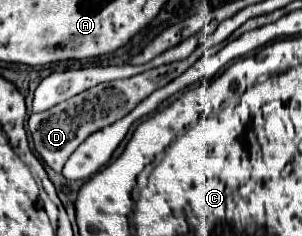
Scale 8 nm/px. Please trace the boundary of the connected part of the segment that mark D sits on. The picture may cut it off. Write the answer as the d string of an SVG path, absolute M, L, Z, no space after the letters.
M175 63L171 65L163 65L163 67L155 67L149 69L137 77L129 77L129 79L121 79L121 81L109 81L109 83L101 83L81 95L75 95L73 99L67 99L65 103L59 103L53 107L53 111L43 111L43 113L35 113L29 117L29 131L35 143L37 153L41 155L41 159L55 171L61 173L65 161L69 159L69 155L95 131L123 119L127 113L131 113L145 97L149 97L153 91L165 87L167 83L171 83L171 79L175 79Z

